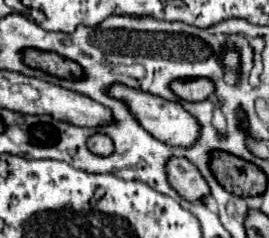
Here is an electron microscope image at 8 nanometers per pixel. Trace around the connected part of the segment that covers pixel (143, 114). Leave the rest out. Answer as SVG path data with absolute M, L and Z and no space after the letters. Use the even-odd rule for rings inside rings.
M112 85L110 87L110 95L116 99L126 101L126 105L130 107L130 111L134 113L134 117L140 121L140 125L152 133L156 139L160 139L166 145L172 147L192 147L192 143L196 143L196 139L200 137L200 123L194 115L190 115L180 103L176 101L166 101L158 95L150 95L144 91L136 91L124 85Z

